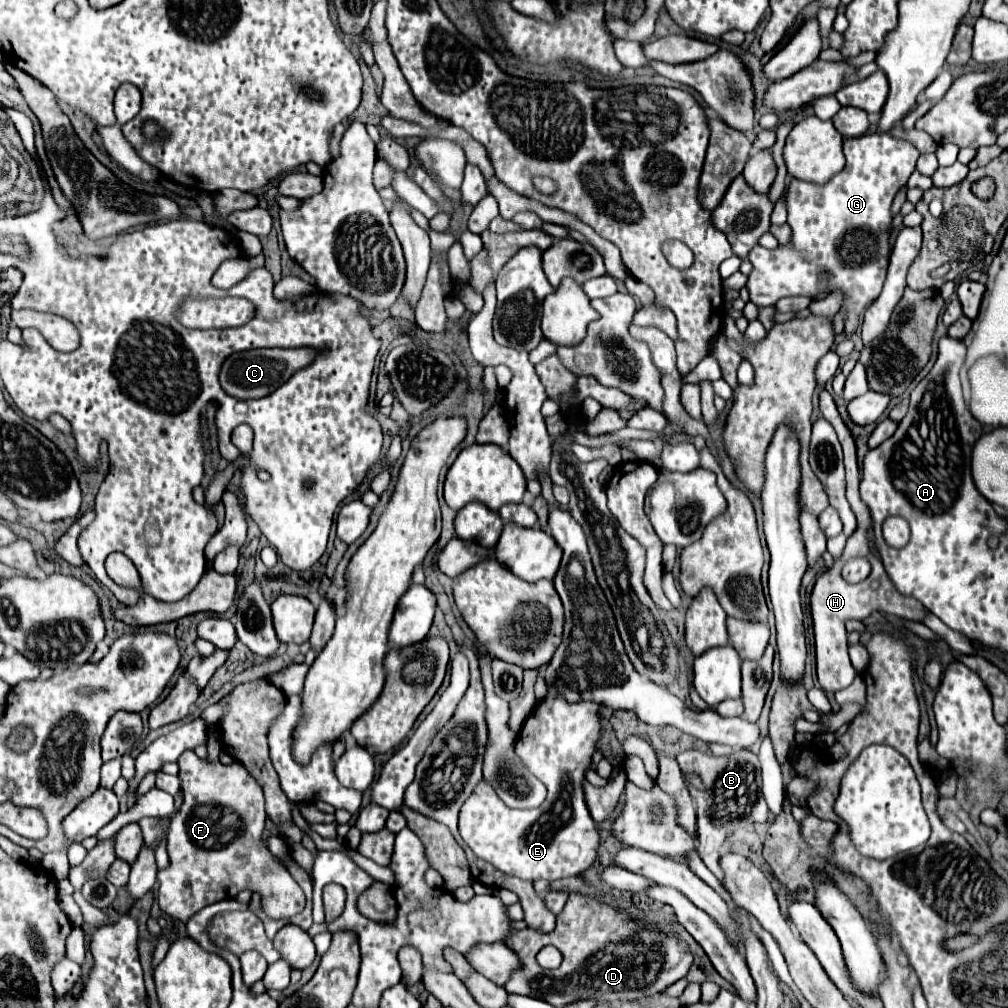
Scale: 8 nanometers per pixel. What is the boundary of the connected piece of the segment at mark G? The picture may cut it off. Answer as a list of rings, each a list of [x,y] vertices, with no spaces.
[[[867,133],[867,135],[861,135],[861,137],[849,137],[843,141],[843,153],[845,153],[845,169],[841,173],[837,173],[827,185],[815,185],[815,183],[805,183],[805,181],[799,181],[799,179],[793,179],[789,183],[789,189],[787,189],[787,209],[789,209],[789,217],[787,217],[787,223],[791,225],[791,239],[787,245],[783,245],[781,249],[763,249],[759,244],[753,247],[749,251],[749,261],[753,265],[753,271],[749,273],[747,277],[747,283],[745,283],[745,289],[749,291],[749,299],[757,305],[757,307],[767,307],[767,305],[775,305],[781,297],[791,297],[791,295],[803,295],[803,297],[809,297],[809,299],[821,299],[821,297],[827,297],[831,293],[837,293],[841,291],[843,293],[843,303],[841,303],[841,311],[845,313],[845,335],[853,335],[857,331],[857,325],[859,325],[859,315],[863,313],[865,307],[869,307],[881,293],[883,289],[883,281],[885,281],[885,275],[887,275],[887,265],[889,265],[889,235],[891,235],[891,203],[893,203],[893,197],[895,193],[907,183],[909,175],[913,173],[915,169],[915,163],[917,163],[917,157],[919,157],[919,151],[907,143],[907,141],[899,141],[899,139],[893,139],[891,135],[887,133]]]

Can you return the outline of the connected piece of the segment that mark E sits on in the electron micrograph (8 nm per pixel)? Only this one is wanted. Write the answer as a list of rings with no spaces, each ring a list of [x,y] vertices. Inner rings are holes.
[[[547,683],[545,701],[527,717],[517,739],[517,755],[547,787],[547,799],[535,809],[511,809],[481,781],[459,813],[459,833],[473,853],[493,863],[503,873],[527,881],[555,881],[591,867],[597,859],[599,829],[589,815],[583,781],[601,735],[599,703],[569,703]]]

